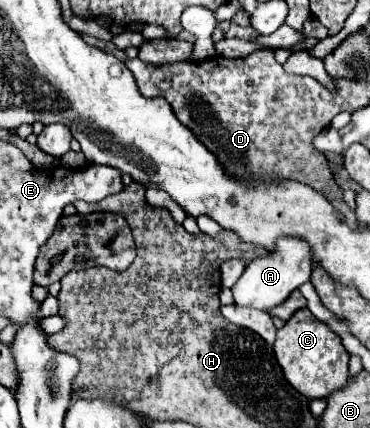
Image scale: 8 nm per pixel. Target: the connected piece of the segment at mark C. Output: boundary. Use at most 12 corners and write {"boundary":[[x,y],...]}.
{"boundary":[[308,309],[278,329],[288,383],[324,399],[348,383],[348,351]]}

